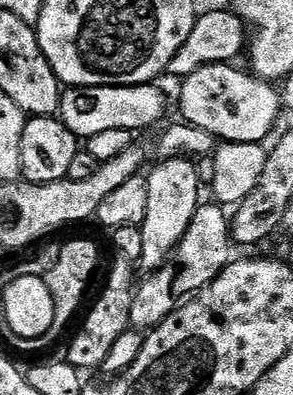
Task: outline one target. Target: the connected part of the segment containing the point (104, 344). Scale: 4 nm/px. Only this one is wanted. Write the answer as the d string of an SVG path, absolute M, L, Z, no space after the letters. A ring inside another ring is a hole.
M115 255L113 259L114 265L110 268L106 289L99 294L94 309L87 314L82 329L75 334L74 341L67 346L66 353L64 353L66 363L72 365L76 370L101 369L104 358L108 358L108 350L112 350L112 346L116 346L116 338L120 338L120 334L124 334L130 328L132 298L136 287L135 265L120 255Z

